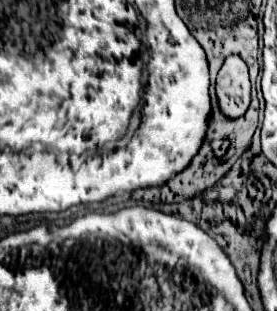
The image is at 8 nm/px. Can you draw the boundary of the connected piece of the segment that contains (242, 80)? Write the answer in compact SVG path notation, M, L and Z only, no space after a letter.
M231 54L217 76L217 98L219 106L229 118L239 118L247 112L251 100L249 68L241 56Z

